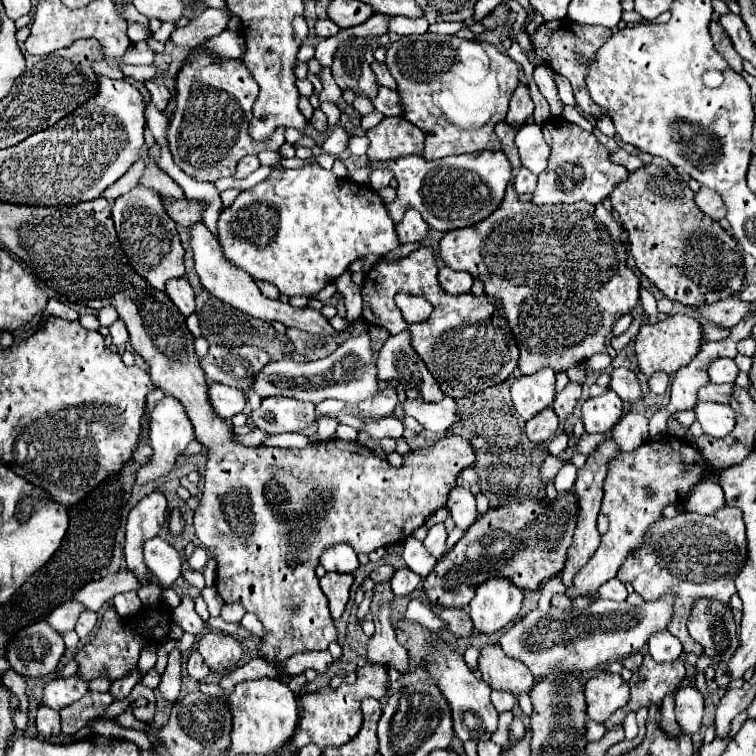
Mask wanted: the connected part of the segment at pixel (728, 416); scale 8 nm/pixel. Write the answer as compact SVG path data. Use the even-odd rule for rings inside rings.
M699 401L695 405L695 415L703 427L703 433L711 437L725 437L735 427L735 413L729 405L723 405L723 403Z

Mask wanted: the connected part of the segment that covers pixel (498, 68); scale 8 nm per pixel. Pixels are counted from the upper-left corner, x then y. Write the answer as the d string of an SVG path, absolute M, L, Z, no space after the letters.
M423 33L399 37L391 43L385 65L399 85L397 93L403 99L405 119L425 135L423 159L501 149L493 127L505 121L509 101L519 85L519 65L511 57L485 41Z

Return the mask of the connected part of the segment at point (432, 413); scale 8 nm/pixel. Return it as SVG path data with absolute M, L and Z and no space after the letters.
M445 397L443 401L437 401L437 403L405 399L403 409L407 415L415 417L427 431L439 433L439 435L445 435L459 421L457 403L451 397Z

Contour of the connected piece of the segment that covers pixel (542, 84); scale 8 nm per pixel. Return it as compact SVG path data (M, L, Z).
M539 65L539 67L535 67L533 77L535 77L535 83L537 83L541 95L547 99L547 103L551 107L551 115L553 117L561 115L563 113L563 103L561 103L561 99L557 95L557 83L555 83L553 71L547 65Z

